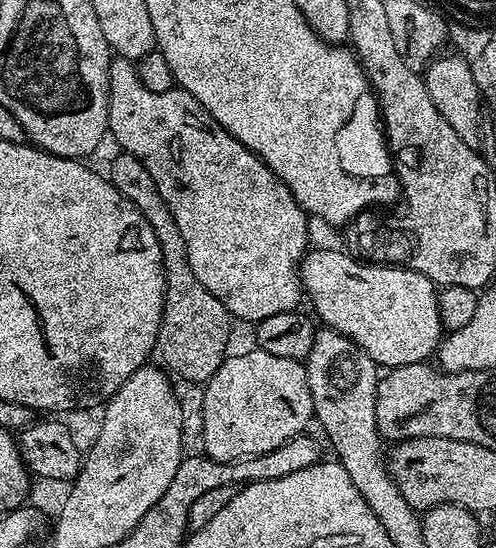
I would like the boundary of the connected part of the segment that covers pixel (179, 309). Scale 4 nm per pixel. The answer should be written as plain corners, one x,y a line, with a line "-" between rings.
126,153
119,156
111,163
109,178
112,185
120,191
143,214
145,221
153,229
157,241
161,245
161,257
163,258
163,316
159,326
159,342
157,355
160,355
162,366
172,376
180,375
191,383
206,384
207,380
217,373
217,369
223,363
228,354
227,342
231,339
231,323
233,317
193,277
193,269
189,269
189,261
185,253
185,241
181,238
181,229
177,229
177,221
173,221
173,213
169,213
169,205
157,193
157,185
153,177
149,177
149,169
137,161
137,157

